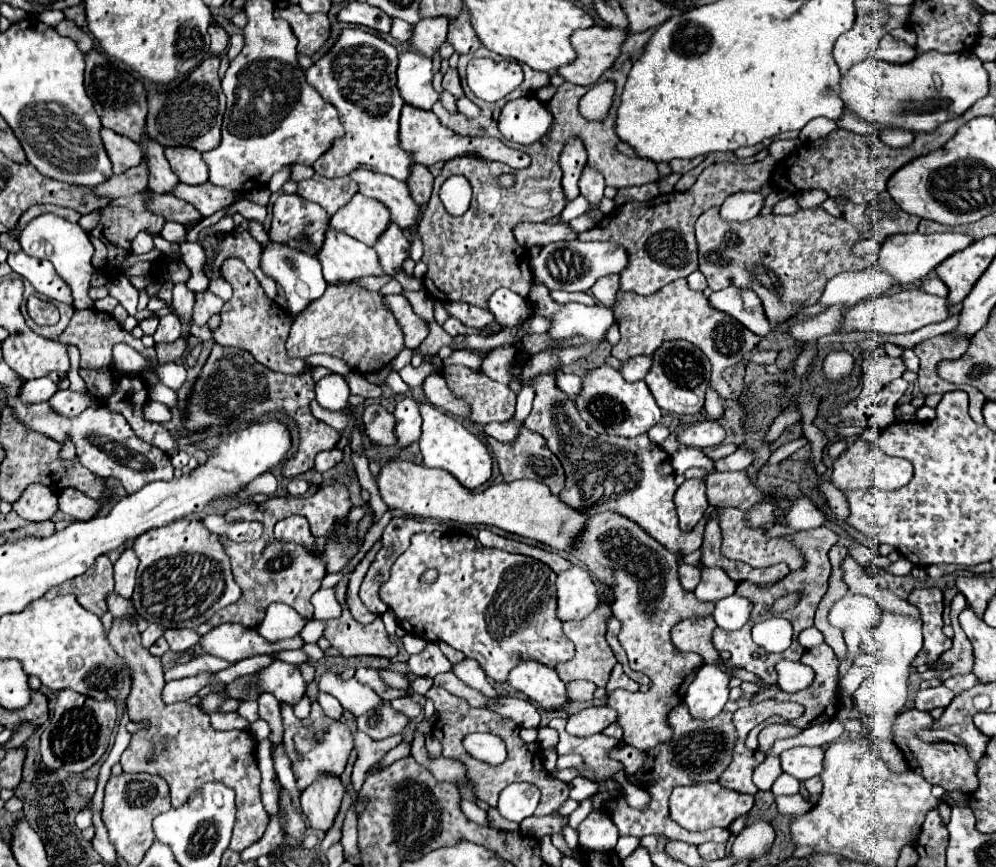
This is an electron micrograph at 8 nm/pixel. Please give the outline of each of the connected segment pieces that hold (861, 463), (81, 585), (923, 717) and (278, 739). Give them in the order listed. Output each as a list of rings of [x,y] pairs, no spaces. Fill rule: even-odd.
[[[858,438],[833,463],[831,483],[841,492],[857,490],[857,488],[901,488],[913,476],[913,464],[903,458],[891,458],[881,452],[875,443]]]
[[[99,556],[93,564],[93,576],[85,576],[85,582],[63,582],[51,588],[45,598],[55,598],[59,594],[73,594],[77,602],[89,612],[103,616],[107,612],[105,598],[113,590],[113,564],[107,556]]]
[[[915,708],[905,710],[901,714],[901,718],[895,720],[895,728],[893,728],[893,742],[899,746],[899,750],[903,752],[907,764],[911,770],[919,772],[929,784],[941,786],[947,792],[961,792],[971,796],[975,792],[975,788],[979,786],[979,778],[977,778],[977,764],[969,758],[967,750],[961,746],[953,746],[953,744],[925,744],[917,738],[917,730],[925,728],[933,722],[929,712],[919,712]]]
[[[261,694],[259,698],[259,718],[263,718],[271,726],[271,748],[275,750],[283,742],[283,718],[281,718],[281,708],[279,702],[271,694]]]

